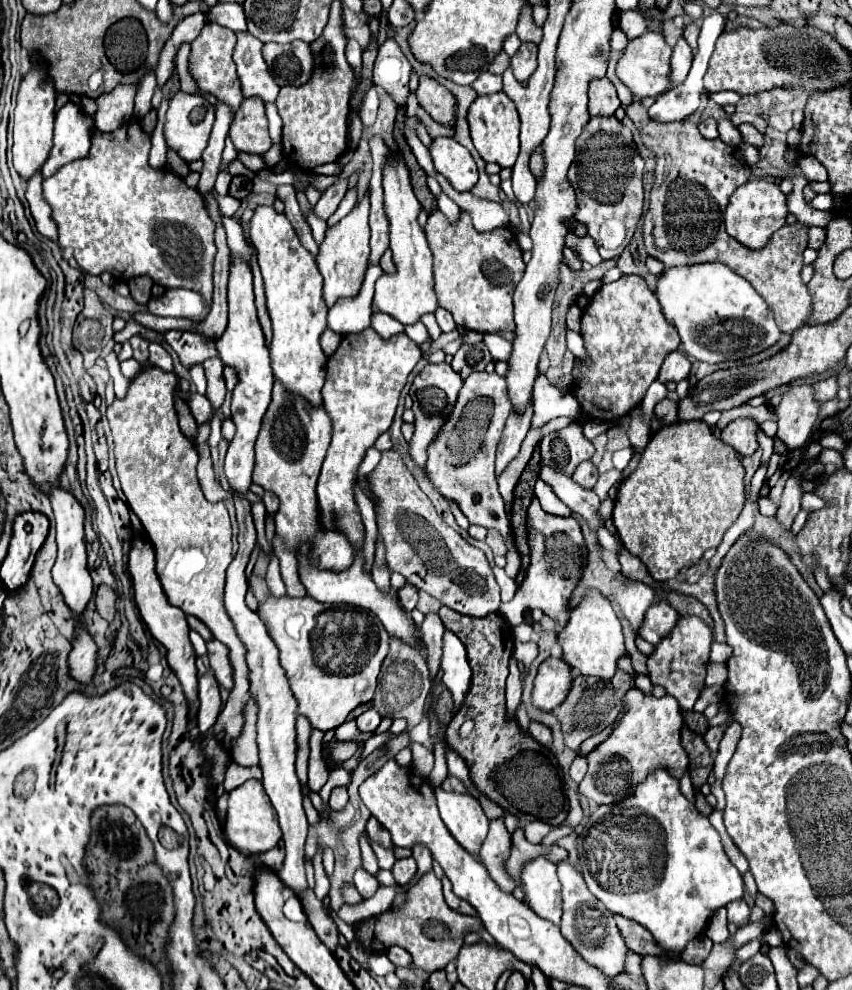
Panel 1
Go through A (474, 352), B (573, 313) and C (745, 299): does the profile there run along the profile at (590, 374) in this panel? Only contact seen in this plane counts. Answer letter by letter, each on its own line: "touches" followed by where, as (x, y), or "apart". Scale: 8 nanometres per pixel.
A: apart
B: touches (580, 322)
C: touches (667, 320)

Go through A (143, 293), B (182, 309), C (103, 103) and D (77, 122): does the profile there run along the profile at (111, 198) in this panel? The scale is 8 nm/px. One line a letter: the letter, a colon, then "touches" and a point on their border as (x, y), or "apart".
A: touches (140, 276)
B: touches (191, 289)
C: touches (115, 129)
D: touches (72, 160)

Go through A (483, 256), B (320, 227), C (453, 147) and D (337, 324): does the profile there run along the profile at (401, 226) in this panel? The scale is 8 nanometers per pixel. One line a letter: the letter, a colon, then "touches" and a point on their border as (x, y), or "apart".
A: touches (432, 266)
B: apart
C: apart
D: touches (374, 292)

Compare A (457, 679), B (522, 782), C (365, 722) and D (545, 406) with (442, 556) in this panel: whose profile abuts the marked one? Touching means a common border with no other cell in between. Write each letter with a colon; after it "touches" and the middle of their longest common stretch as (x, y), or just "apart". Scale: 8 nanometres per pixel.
A: apart
B: touches (468, 614)
C: apart
D: apart

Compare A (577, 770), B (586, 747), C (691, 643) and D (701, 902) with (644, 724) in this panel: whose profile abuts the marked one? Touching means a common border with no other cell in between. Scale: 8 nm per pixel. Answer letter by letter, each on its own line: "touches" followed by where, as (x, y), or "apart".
A: touches (586, 770)
B: touches (604, 740)
C: touches (676, 699)
D: touches (647, 777)

